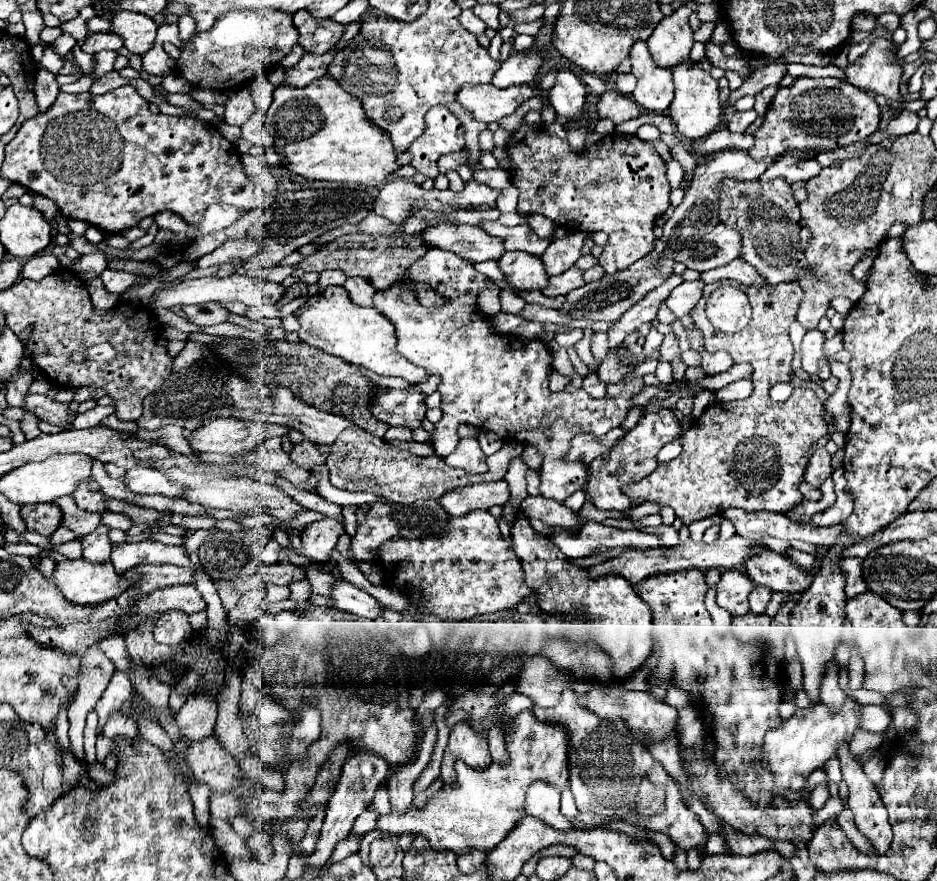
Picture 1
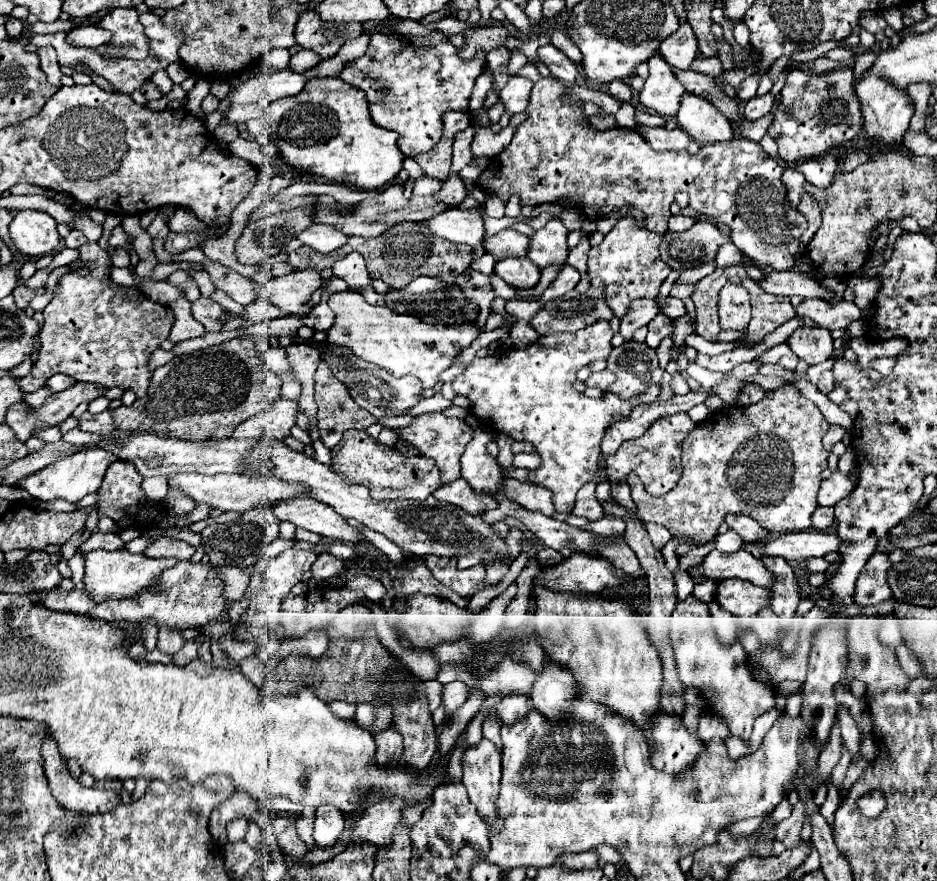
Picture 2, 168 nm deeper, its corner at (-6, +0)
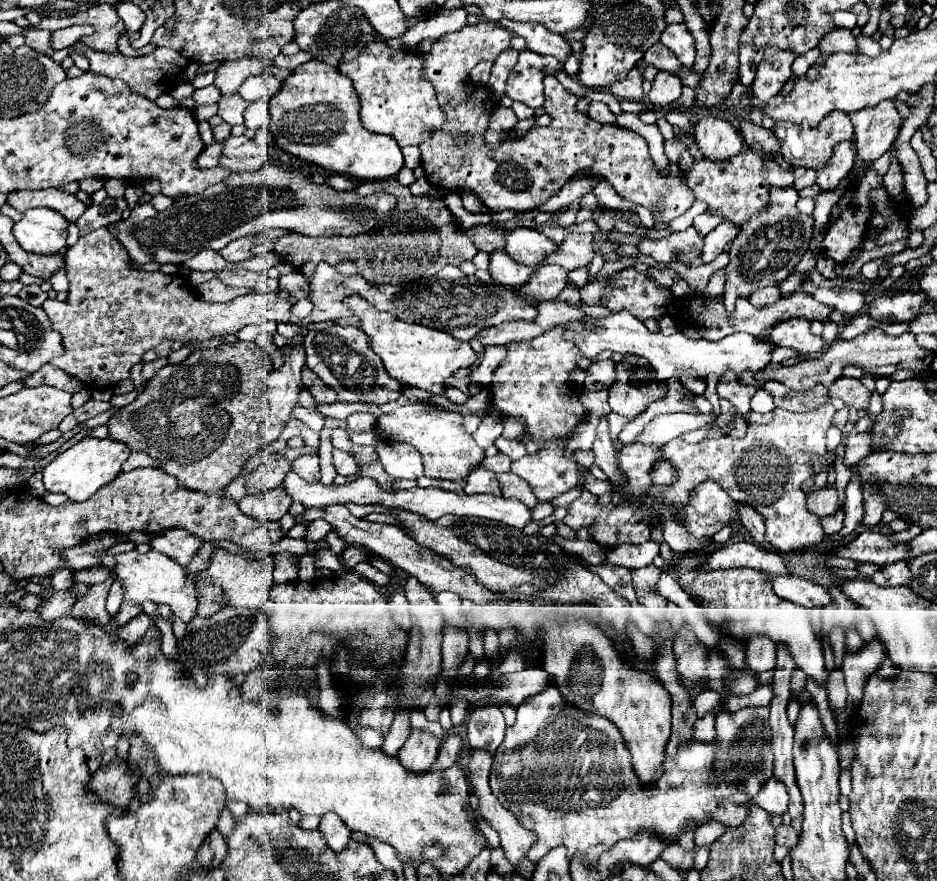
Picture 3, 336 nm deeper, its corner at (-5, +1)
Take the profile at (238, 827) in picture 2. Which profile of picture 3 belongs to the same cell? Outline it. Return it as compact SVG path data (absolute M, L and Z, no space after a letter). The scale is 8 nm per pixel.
M223 809L221 813L219 813L219 821L217 821L217 831L223 835L223 837L227 837L229 833L231 833L231 829L233 829L233 825L235 825L235 819L233 819L233 815L227 811L227 809Z

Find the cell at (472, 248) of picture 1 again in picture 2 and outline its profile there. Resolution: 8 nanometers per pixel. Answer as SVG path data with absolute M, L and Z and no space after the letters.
M502 230L490 238L484 238L484 250L496 260L506 256L524 256L528 248L528 236L518 234L516 230Z

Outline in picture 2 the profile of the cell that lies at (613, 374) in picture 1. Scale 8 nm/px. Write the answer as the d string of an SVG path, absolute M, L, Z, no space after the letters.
M624 342L614 348L608 358L608 370L616 374L616 382L608 392L616 392L622 398L630 398L644 392L650 384L650 372L658 366L656 352L640 342Z

